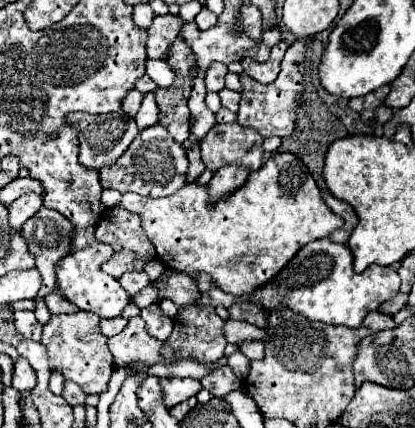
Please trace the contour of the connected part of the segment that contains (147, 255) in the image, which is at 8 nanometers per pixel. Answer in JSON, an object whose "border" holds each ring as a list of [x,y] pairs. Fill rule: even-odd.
{"border":[[[111,207],[105,211],[105,215],[97,227],[97,241],[109,243],[113,247],[113,255],[103,265],[103,271],[115,279],[119,279],[123,273],[129,273],[129,271],[141,271],[145,267],[145,263],[149,263],[155,257],[155,249],[149,243],[145,231],[141,227],[141,217],[123,207]]]}

